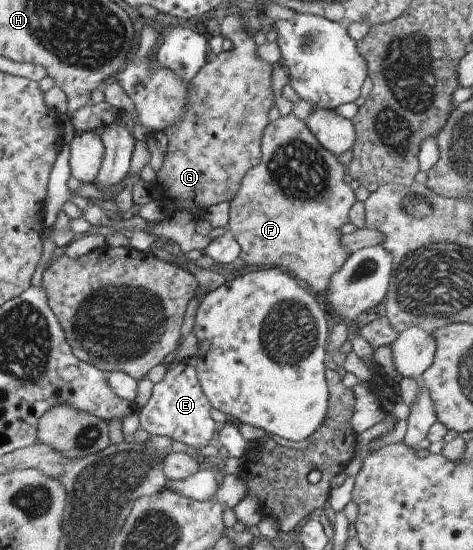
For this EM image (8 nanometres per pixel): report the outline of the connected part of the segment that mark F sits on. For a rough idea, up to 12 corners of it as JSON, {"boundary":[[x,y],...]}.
{"boundary":[[298,115],[231,202],[246,265],[324,296],[350,253],[344,165]]}

